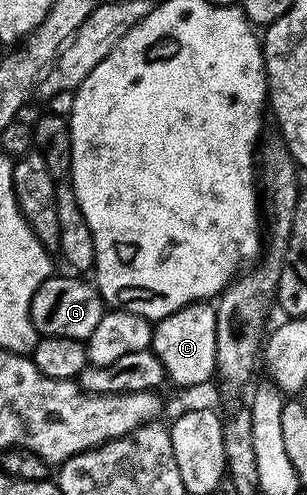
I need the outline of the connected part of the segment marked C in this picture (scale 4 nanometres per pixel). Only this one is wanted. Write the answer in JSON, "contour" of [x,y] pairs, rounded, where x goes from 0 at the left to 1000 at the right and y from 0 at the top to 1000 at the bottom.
{"contour":[[[687,612],[612,614],[567,634],[505,648],[495,699],[547,768],[586,784],[638,784],[704,758],[704,624]]]}

